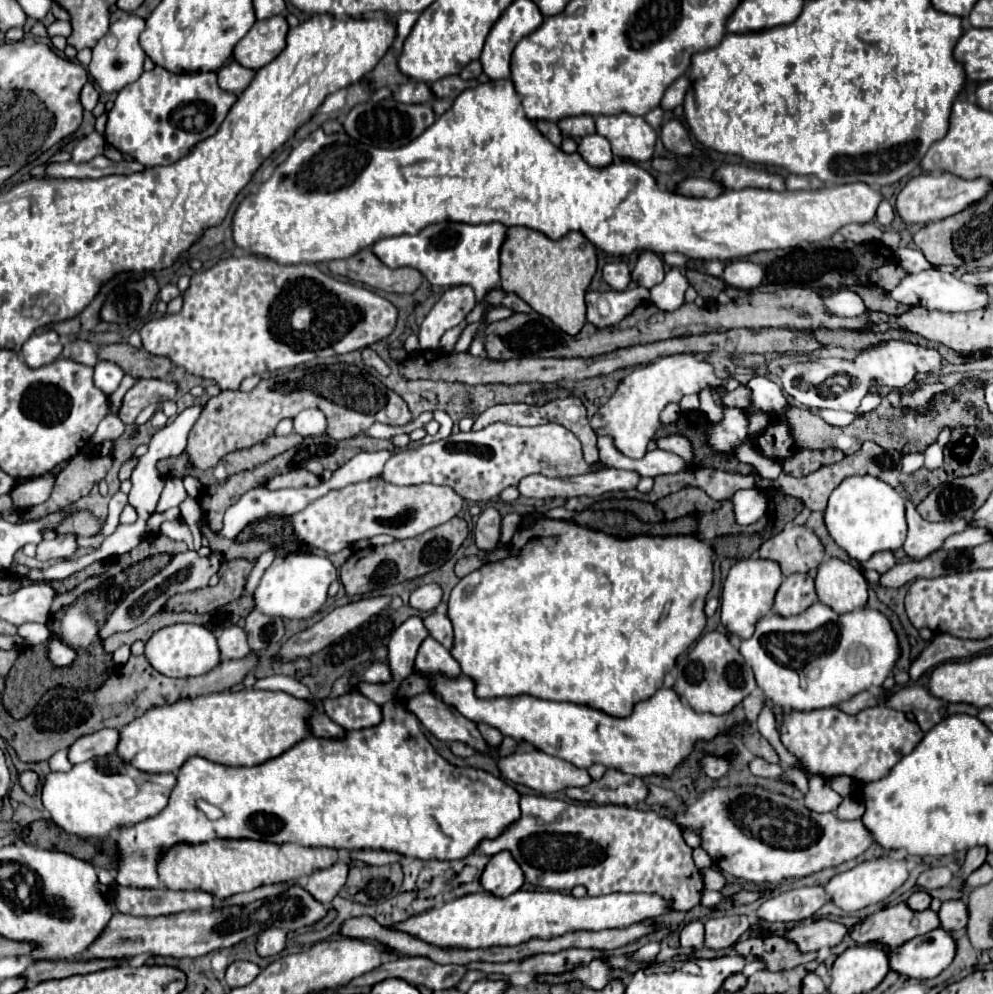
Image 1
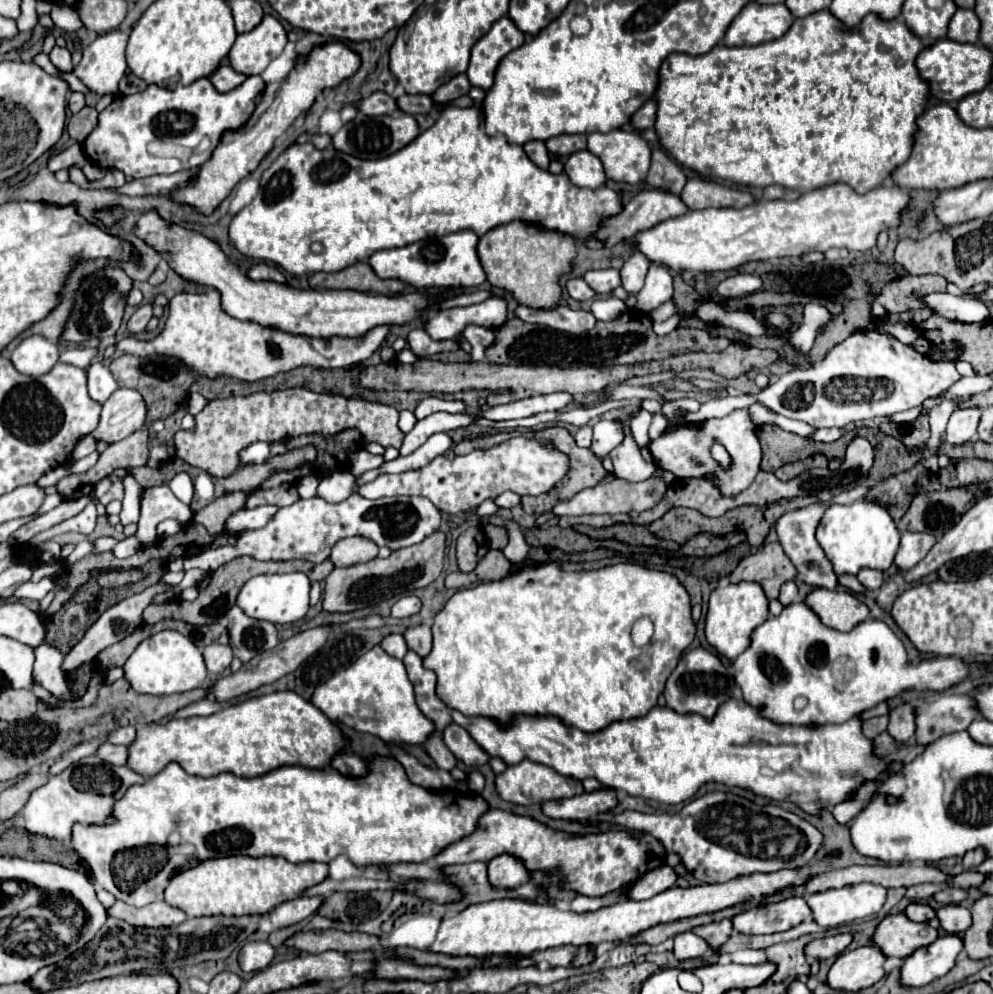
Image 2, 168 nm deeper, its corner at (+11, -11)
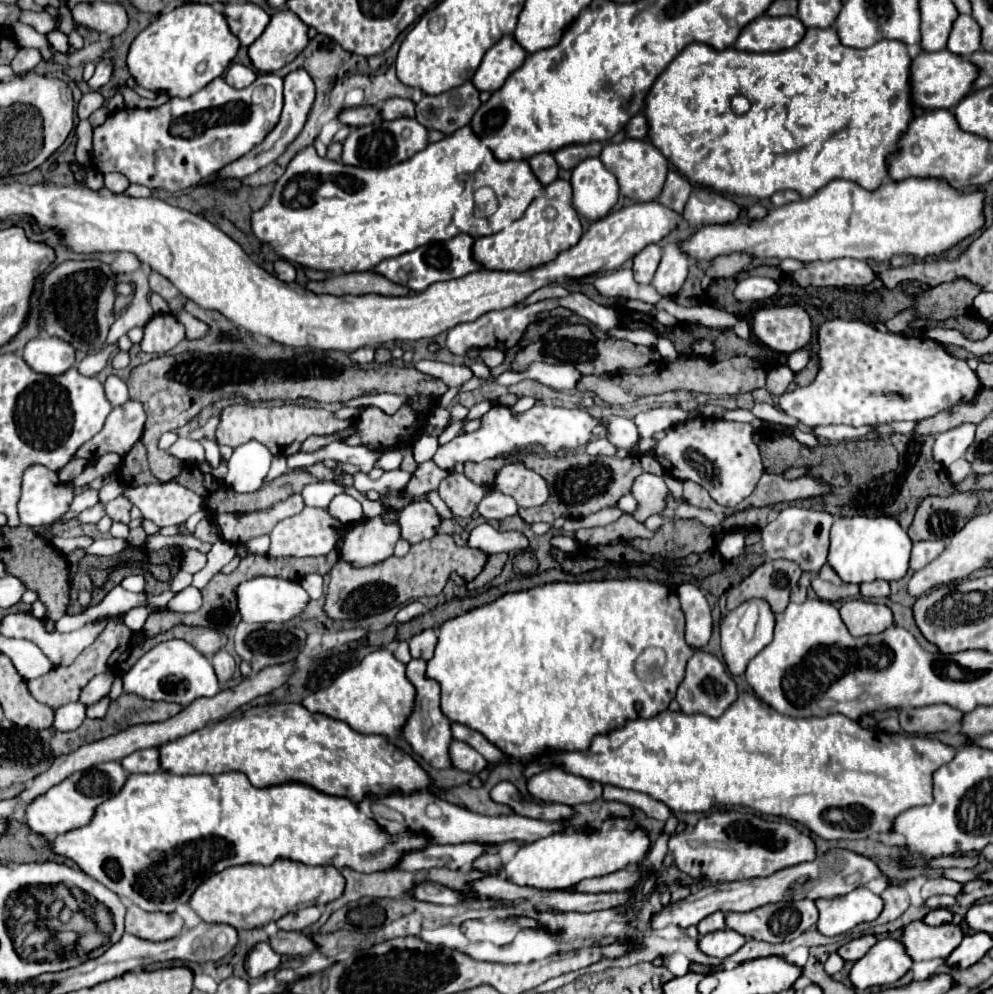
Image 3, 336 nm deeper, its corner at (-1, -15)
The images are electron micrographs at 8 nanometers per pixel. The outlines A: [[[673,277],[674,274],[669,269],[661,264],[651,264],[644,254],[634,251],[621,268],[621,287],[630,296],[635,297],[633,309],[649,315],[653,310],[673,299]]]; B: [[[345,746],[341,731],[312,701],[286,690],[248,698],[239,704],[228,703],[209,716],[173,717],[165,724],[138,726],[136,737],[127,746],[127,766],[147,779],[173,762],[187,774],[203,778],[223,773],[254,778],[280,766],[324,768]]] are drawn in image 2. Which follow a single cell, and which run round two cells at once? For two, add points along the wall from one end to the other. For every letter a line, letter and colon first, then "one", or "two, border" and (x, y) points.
A: two, border (651, 264), (645, 274), (644, 282), (635, 294), (635, 297)
B: one

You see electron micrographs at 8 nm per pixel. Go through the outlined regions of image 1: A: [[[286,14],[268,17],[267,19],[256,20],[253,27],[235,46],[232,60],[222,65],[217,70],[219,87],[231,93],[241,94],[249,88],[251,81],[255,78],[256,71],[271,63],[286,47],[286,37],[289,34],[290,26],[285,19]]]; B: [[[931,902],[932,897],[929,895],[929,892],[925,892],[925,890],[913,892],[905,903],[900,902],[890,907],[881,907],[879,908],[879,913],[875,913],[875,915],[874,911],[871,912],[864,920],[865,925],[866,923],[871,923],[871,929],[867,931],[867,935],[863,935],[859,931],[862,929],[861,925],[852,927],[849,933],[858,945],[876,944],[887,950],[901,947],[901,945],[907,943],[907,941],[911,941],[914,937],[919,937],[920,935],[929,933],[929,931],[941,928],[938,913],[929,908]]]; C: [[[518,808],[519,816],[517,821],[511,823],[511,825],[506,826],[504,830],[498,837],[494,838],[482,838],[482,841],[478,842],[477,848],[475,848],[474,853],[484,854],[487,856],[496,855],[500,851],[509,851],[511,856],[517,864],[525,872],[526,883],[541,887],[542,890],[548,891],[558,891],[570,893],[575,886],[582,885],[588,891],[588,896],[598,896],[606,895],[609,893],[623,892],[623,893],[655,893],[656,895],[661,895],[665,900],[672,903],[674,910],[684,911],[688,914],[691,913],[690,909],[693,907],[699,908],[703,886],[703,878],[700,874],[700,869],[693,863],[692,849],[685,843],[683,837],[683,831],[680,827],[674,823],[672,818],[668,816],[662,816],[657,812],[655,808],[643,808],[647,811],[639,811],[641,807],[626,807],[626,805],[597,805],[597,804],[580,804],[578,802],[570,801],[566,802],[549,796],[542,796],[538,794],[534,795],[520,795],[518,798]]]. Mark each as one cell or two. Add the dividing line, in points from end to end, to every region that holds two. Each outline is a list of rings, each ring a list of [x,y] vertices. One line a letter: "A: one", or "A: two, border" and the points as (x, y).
A: two, border (233, 59), (244, 65), (255, 72)
B: two, border (906, 901), (914, 910), (928, 908)
C: one

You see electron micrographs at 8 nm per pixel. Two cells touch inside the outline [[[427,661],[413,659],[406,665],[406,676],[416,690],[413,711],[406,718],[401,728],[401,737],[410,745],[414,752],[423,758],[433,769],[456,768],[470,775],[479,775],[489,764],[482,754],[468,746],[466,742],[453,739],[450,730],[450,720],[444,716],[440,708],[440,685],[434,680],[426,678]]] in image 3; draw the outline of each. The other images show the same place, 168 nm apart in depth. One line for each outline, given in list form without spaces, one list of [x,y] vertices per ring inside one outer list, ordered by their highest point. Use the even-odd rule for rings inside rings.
[[[413,659],[406,665],[406,676],[416,690],[413,711],[406,718],[401,728],[401,737],[410,745],[414,752],[423,758],[433,769],[451,768],[449,746],[453,742],[450,720],[444,716],[440,708],[440,685],[426,678],[427,661]]]
[[[456,739],[450,743],[449,757],[453,768],[461,770],[461,772],[468,772],[470,775],[479,775],[484,767],[489,764],[482,754],[476,752],[466,742],[460,742]]]

